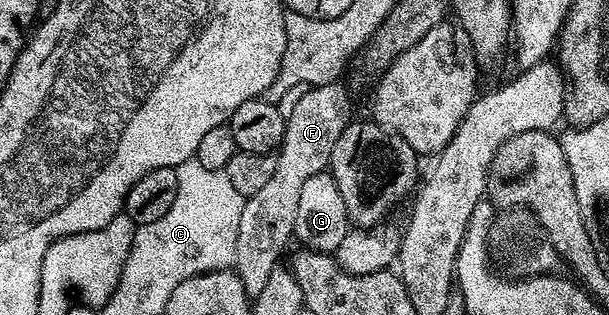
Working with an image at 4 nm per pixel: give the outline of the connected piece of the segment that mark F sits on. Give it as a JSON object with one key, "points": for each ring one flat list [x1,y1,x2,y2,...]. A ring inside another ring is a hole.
{"points":[[341,82,318,84,306,87,300,93,302,96,294,102,293,109,288,109,285,117,285,133,276,153,275,171,257,193,246,199,243,215,239,217,239,235,235,238,233,268,250,298,263,294,263,285,271,278,271,270,282,261,281,251,294,239,295,214,299,214,299,194,303,185,307,178,328,169,331,150,335,150,339,134,343,134,354,115,353,100,343,85]]}

